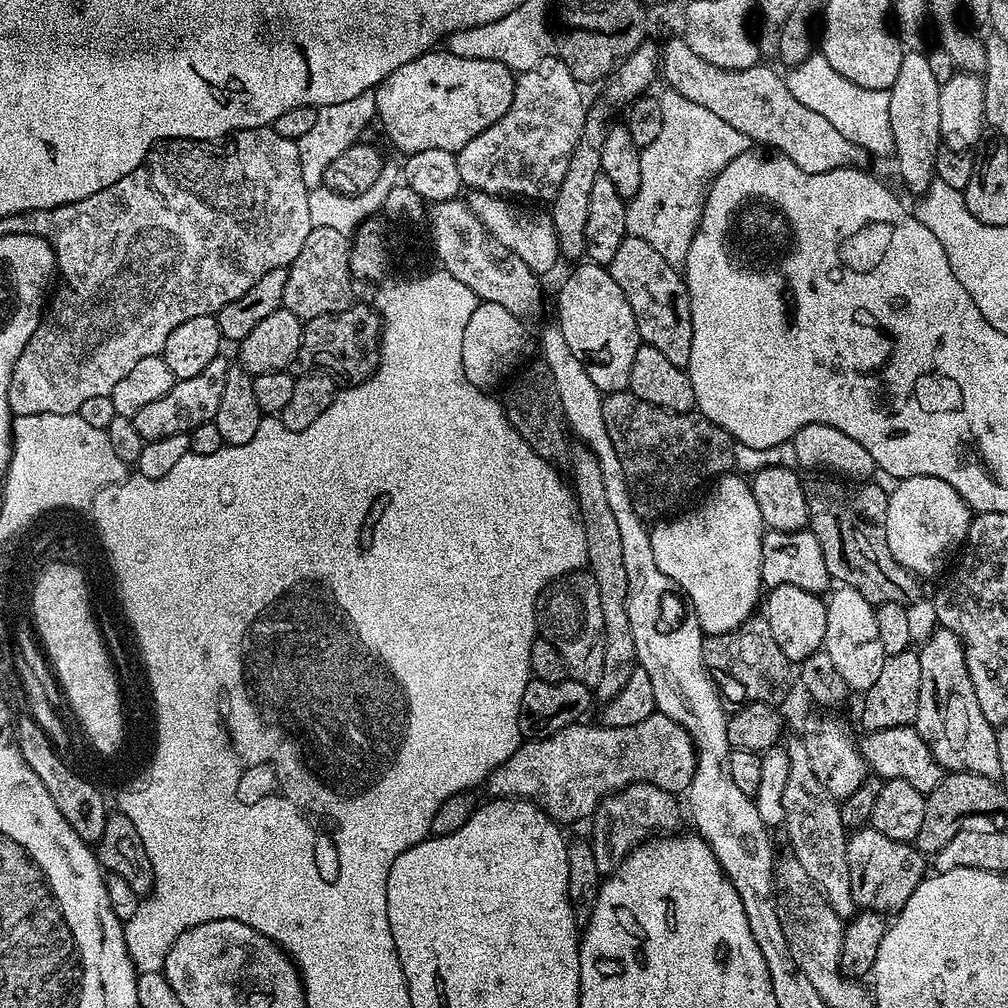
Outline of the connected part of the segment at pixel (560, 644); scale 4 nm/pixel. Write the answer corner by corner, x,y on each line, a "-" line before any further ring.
568,572
545,587
536,602
536,630
562,654
569,677
595,689
602,678
602,661
606,659
606,630
602,626
602,597
591,572

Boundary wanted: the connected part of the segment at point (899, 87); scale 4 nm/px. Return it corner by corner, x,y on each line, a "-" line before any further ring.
905,51
894,86
889,92
890,128
895,144
894,160
897,160
898,170
913,195
919,196
929,188
929,182
934,178
937,150
942,146
938,103
940,84
935,81
930,62
923,51

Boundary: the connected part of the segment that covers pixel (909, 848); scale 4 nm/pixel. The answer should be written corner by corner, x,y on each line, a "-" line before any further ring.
865,826
848,837
848,861
850,862
850,890
854,890
857,909
881,914
895,914
918,890
924,880
925,853
911,843
886,838
877,828

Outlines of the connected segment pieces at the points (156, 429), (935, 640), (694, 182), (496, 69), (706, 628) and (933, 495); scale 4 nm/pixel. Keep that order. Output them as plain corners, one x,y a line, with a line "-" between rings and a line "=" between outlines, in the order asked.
221,354
202,370
202,374
194,374
194,378
177,380
162,398
150,402
147,406
142,406
138,414
134,414
130,419
134,422
134,430
144,441
157,440
158,438
170,438
170,434
188,434
193,432
198,426
210,424
215,421
218,414
218,406
222,402
222,389
226,386
226,374
230,367
227,355
=
937,627
930,639
919,645
922,662
922,682
918,686
918,714
914,721
916,733
930,746
934,758
948,772
969,772
982,774
999,781
1002,762
998,762
997,729
986,722
982,706
978,706
978,694
974,694
974,682
970,682
970,670
966,670
964,643
948,628
=
666,88
663,91
658,98
662,111
662,129
649,146
641,149
641,186
635,198
627,203
626,224
629,235
648,242
666,262
678,268
683,265
686,254
689,253
690,242
700,223
709,184
734,158
751,151
753,142
734,126
727,125
718,114
711,113
706,106
701,106
672,89
=
446,50
423,52
418,58
398,66
394,74
390,74
377,84
376,120
384,127
388,140
404,154
421,152
422,150
450,150
459,152
470,138
478,138
482,130
494,126
506,110
510,110
510,102
514,102
514,86
516,76
502,62
490,62
478,58
458,58
458,54
450,54
=
725,474
715,484
716,489
697,508
692,508
681,516
661,519
655,525
657,528
651,529
650,538
650,546
654,546
654,562
658,562
662,574
673,580
681,593
688,595
688,600
692,603
689,604
691,611
695,612
701,630
710,636
739,628
757,611
762,600
760,571
762,538
766,531
758,502
754,502
751,483
743,475
=
929,476
906,478
899,481
895,487
896,489
888,492
888,509
886,510
886,542
890,546
890,554
894,554
897,562
914,573
917,578
936,576
944,568
944,559
963,545
974,513
967,502
960,497
958,490
954,490
950,482
942,482
942,478

